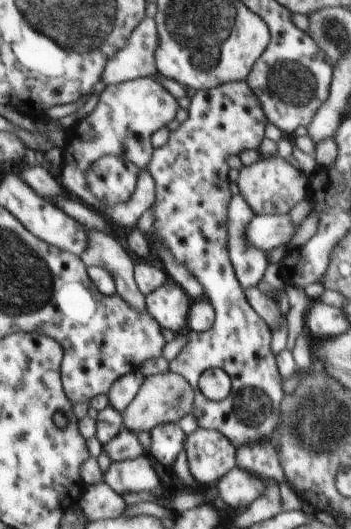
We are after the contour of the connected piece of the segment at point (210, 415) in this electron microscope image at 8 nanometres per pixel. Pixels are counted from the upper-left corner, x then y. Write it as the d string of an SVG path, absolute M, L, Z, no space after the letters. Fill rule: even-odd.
M246 81L227 82L207 91L190 92L191 105L187 120L176 131L170 133L169 141L154 151L149 171L158 184L158 198L154 201L155 223L148 235L150 241L160 237L169 247L177 261L187 265L187 269L199 279L205 287L205 295L214 307L216 318L213 327L223 327L221 341L237 339L233 355L207 355L209 359L179 359L179 355L169 362L169 371L181 374L194 388L194 408L199 427L219 431L236 448L263 442L271 445L271 437L280 422L282 401L285 395L276 355L272 350L272 331L265 320L249 305L244 289L237 279L228 254L228 233L226 232L226 215L228 203L232 197L229 188L229 155L240 154L245 150L259 150L266 135L268 119L264 114L260 99L254 94ZM211 368L221 368L232 379L231 393L221 401L207 399L198 388L200 375Z

